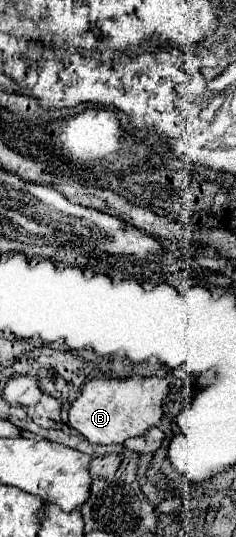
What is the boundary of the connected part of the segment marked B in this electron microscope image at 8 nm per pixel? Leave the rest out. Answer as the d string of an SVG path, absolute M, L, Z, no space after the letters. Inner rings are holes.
M169 376L93 378L81 386L79 398L69 408L69 424L93 444L123 444L127 438L143 436L163 416L163 402L169 394Z

